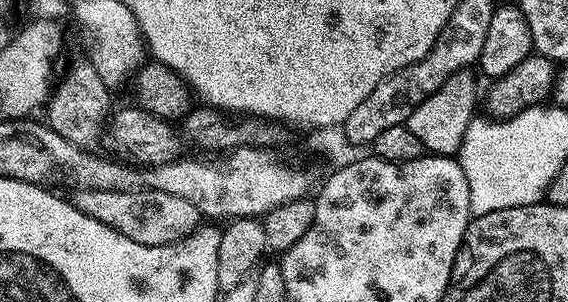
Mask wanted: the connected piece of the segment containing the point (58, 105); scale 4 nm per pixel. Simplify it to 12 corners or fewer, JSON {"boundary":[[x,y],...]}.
{"boundary":[[89,62],[48,97],[45,123],[83,150],[99,146],[111,93]]}

